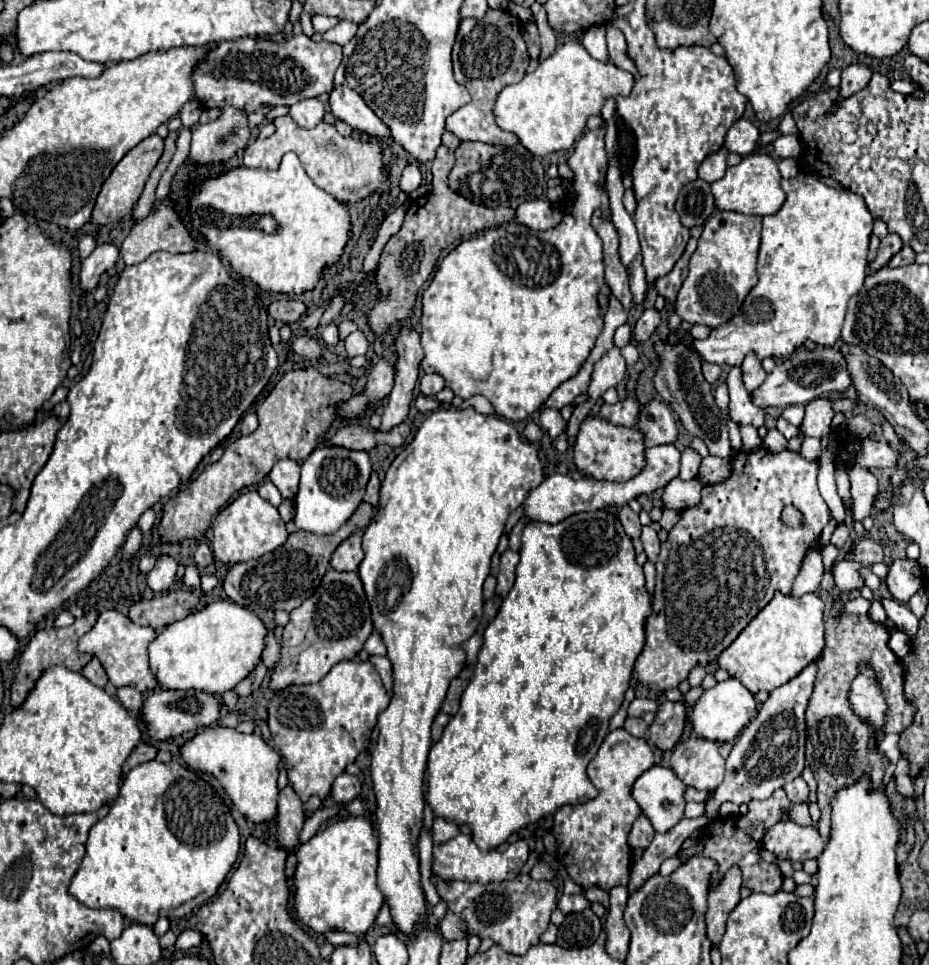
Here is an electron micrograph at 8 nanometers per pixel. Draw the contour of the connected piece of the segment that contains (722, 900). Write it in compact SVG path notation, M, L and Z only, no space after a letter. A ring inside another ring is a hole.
M733 865L719 883L709 891L709 909L707 909L707 937L713 945L719 945L725 933L725 923L729 913L739 903L741 891L741 869Z

